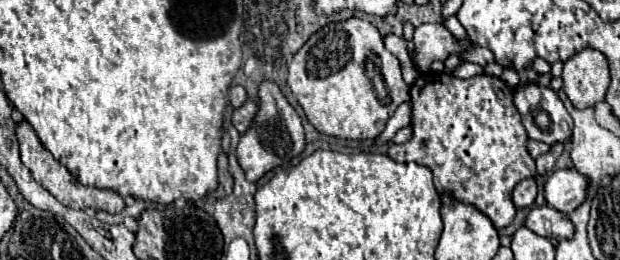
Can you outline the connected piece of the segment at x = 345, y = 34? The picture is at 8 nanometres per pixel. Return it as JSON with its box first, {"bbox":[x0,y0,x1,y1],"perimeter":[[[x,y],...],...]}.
{"bbox":[288,18,410,140],"perimeter":[[[360,18],[328,24],[310,36],[288,66],[288,84],[308,122],[318,132],[344,140],[376,138],[394,110],[410,100],[398,58],[384,48],[380,32]]]}

